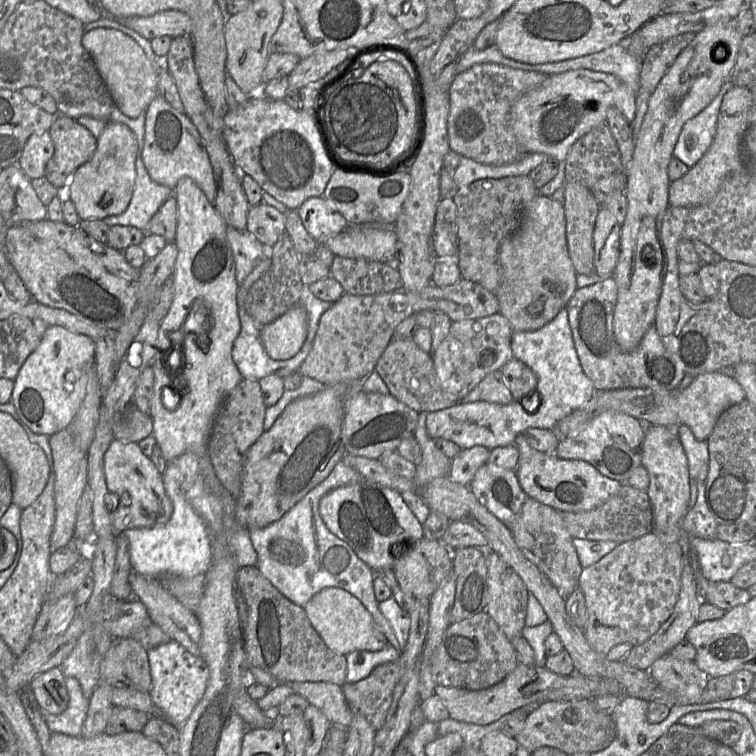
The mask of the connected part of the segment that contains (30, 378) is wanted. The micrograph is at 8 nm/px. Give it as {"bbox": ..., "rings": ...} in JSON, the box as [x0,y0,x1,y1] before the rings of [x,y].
{"bbox":[11,325,95,436],"rings":[[[50,325],[14,379],[11,403],[22,422],[36,434],[51,436],[74,419],[87,390],[88,367],[94,365],[95,341],[61,326]]]}

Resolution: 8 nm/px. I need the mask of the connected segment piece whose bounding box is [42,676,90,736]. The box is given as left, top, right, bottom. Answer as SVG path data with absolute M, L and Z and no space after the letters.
M65 677L65 681L69 694L67 708L60 714L50 714L46 711L42 711L42 714L51 733L79 736L90 698L84 696L80 683L75 677Z

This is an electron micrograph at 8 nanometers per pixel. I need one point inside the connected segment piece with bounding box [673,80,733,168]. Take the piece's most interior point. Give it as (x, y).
(697, 134)

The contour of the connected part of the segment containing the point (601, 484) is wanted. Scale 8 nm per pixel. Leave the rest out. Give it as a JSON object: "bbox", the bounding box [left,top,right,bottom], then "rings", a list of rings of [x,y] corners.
{"bbox":[515,434,621,511],"rings":[[[523,434],[515,439],[519,460],[515,473],[522,489],[536,501],[558,511],[587,511],[603,503],[621,486],[621,482],[601,474],[583,460],[562,459],[554,453],[538,451],[527,443]]]}

